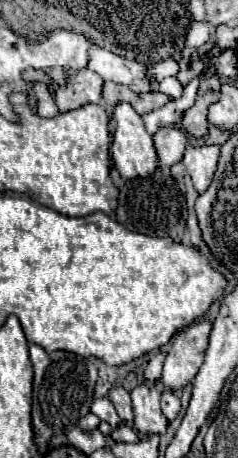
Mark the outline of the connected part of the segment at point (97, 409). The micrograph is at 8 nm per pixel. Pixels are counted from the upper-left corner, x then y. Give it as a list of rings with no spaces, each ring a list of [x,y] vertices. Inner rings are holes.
[[[99,398],[99,400],[95,400],[95,402],[93,402],[93,406],[91,406],[91,412],[93,412],[95,416],[99,416],[99,420],[109,422],[113,430],[115,430],[115,428],[119,428],[119,426],[123,424],[123,422],[121,422],[121,418],[117,416],[117,412],[115,412],[113,404],[109,402],[109,398]]]

